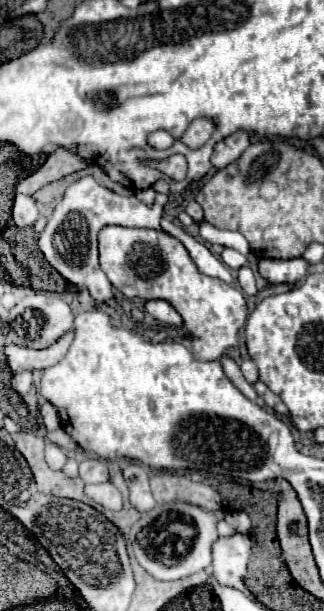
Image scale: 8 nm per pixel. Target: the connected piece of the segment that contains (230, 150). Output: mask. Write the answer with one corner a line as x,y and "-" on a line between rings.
238,130
238,132
234,132
232,136
220,140
220,142
214,146
212,166
220,170
220,168
236,162
236,160
240,158
240,154
248,148
248,144
250,144
250,136
248,136
244,130

